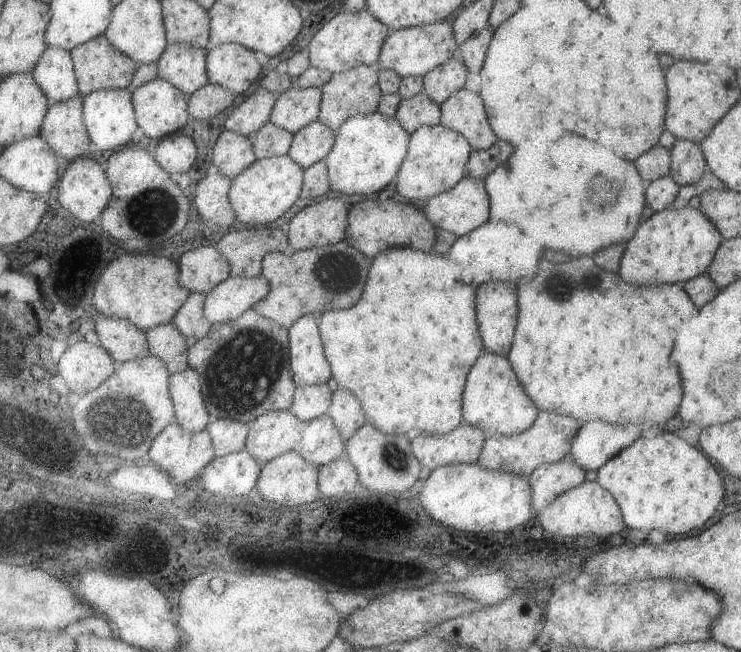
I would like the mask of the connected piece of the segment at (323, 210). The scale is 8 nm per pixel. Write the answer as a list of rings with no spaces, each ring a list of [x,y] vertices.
[[[334,194],[305,207],[290,221],[288,235],[295,251],[302,251],[346,240],[351,206]]]

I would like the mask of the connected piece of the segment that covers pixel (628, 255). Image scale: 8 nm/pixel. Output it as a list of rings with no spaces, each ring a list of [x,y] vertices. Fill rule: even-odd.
[[[686,205],[680,209],[654,212],[639,224],[621,256],[619,276],[627,284],[679,284],[703,275],[722,241],[721,233],[699,209]]]

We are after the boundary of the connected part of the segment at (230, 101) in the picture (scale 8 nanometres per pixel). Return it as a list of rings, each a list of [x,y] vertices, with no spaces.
[[[210,82],[190,96],[190,116],[197,120],[209,120],[219,116],[223,110],[235,104],[235,96],[228,88]]]

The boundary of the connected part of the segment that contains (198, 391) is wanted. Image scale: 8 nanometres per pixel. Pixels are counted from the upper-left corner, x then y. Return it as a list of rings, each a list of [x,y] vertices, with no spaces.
[[[189,367],[185,372],[172,375],[170,391],[176,408],[177,424],[187,432],[201,432],[208,428],[211,416],[205,406],[203,377],[197,369]]]

